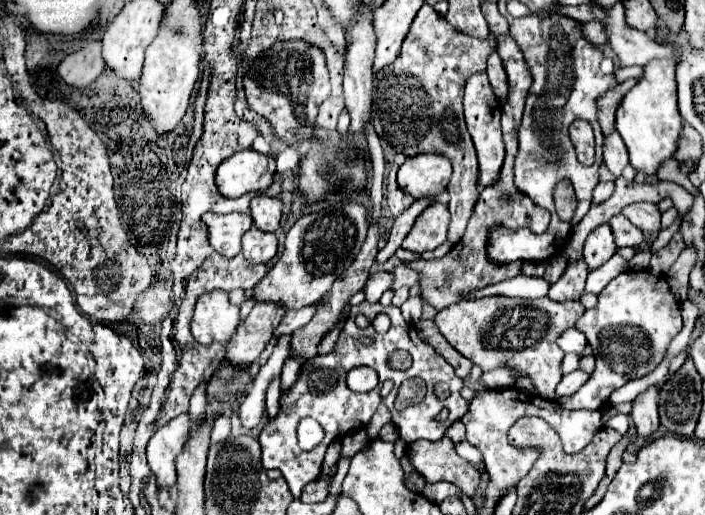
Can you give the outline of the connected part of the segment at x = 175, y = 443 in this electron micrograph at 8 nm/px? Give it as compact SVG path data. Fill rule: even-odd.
M187 414L173 418L169 424L159 428L153 438L149 440L147 454L149 466L157 476L159 488L173 486L177 472L175 472L175 456L183 450L185 438L189 434L189 418Z

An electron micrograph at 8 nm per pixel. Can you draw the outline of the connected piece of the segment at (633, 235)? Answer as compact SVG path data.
M617 214L609 220L609 226L613 230L613 236L615 236L615 244L621 248L621 246L633 246L633 248L639 248L643 242L645 242L645 236L639 228L635 228L623 214Z

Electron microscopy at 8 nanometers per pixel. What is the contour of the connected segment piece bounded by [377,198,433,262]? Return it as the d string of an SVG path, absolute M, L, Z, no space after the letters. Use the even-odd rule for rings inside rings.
M421 198L421 200L415 200L399 218L395 218L395 224L391 228L391 234L389 234L389 240L387 240L387 246L377 254L377 262L385 262L389 256L395 254L395 250L401 246L403 238L409 234L415 218L433 202L433 198Z

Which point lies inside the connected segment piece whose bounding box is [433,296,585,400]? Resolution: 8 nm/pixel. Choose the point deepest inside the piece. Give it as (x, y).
(493, 332)

